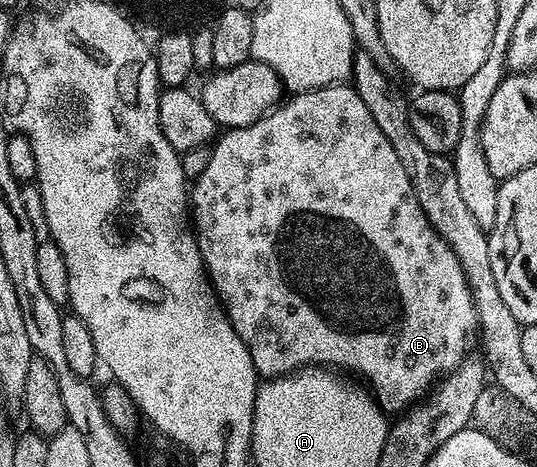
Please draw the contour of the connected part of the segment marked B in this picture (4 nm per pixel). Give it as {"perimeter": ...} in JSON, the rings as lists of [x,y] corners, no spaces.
{"perimeter":[[[332,83],[329,87],[316,87],[313,91],[299,91],[290,94],[280,106],[266,113],[259,121],[255,121],[246,127],[228,128],[212,144],[212,149],[211,161],[207,161],[207,169],[203,169],[203,173],[199,173],[199,177],[192,180],[191,183],[191,222],[197,237],[197,244],[201,250],[201,256],[205,262],[209,282],[213,284],[213,290],[217,292],[221,305],[225,309],[225,316],[231,321],[235,333],[239,333],[243,345],[247,345],[247,353],[251,353],[251,361],[255,365],[258,376],[265,379],[276,379],[279,375],[289,375],[292,371],[300,371],[303,367],[314,365],[320,365],[326,369],[354,371],[355,374],[362,375],[366,379],[364,382],[371,388],[371,394],[377,400],[382,411],[386,413],[401,413],[418,402],[442,375],[447,375],[450,371],[454,371],[467,358],[467,352],[470,350],[470,348],[468,349],[469,338],[472,335],[474,338],[478,334],[479,328],[477,325],[477,310],[473,304],[473,294],[467,285],[467,277],[459,265],[459,257],[455,257],[455,253],[447,245],[447,241],[443,241],[443,237],[439,237],[439,233],[435,233],[435,229],[427,221],[427,217],[411,189],[411,181],[399,161],[399,156],[395,154],[395,149],[391,149],[391,141],[387,141],[387,137],[383,137],[382,131],[379,130],[379,125],[375,125],[375,117],[371,117],[371,109],[367,109],[367,105],[363,105],[363,100],[359,98],[359,93],[354,87],[345,83]]]}

